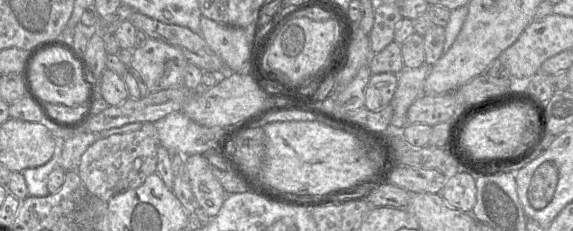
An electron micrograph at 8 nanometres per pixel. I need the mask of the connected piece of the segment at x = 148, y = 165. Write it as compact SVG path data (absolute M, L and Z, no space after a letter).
M144 122L138 131L114 134L91 144L81 157L77 173L92 197L108 202L116 194L139 187L150 174L156 172L157 147L158 134L155 124Z

